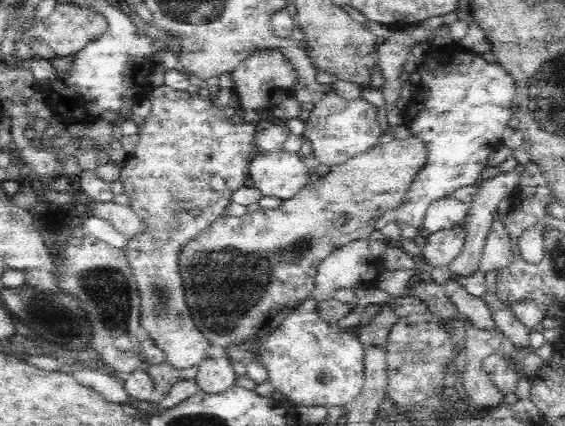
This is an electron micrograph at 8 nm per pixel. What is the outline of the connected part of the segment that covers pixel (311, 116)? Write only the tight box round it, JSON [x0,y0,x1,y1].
[302,84,385,168]

